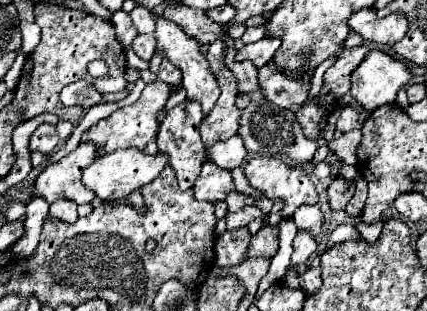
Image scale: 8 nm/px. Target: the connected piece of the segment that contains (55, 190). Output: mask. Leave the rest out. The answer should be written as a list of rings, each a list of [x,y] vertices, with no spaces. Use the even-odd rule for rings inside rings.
[[[80,143],[72,153],[58,163],[48,165],[34,181],[34,195],[44,197],[48,203],[56,199],[72,199],[74,203],[90,203],[96,195],[84,187],[82,171],[100,157],[100,149],[94,143]]]

